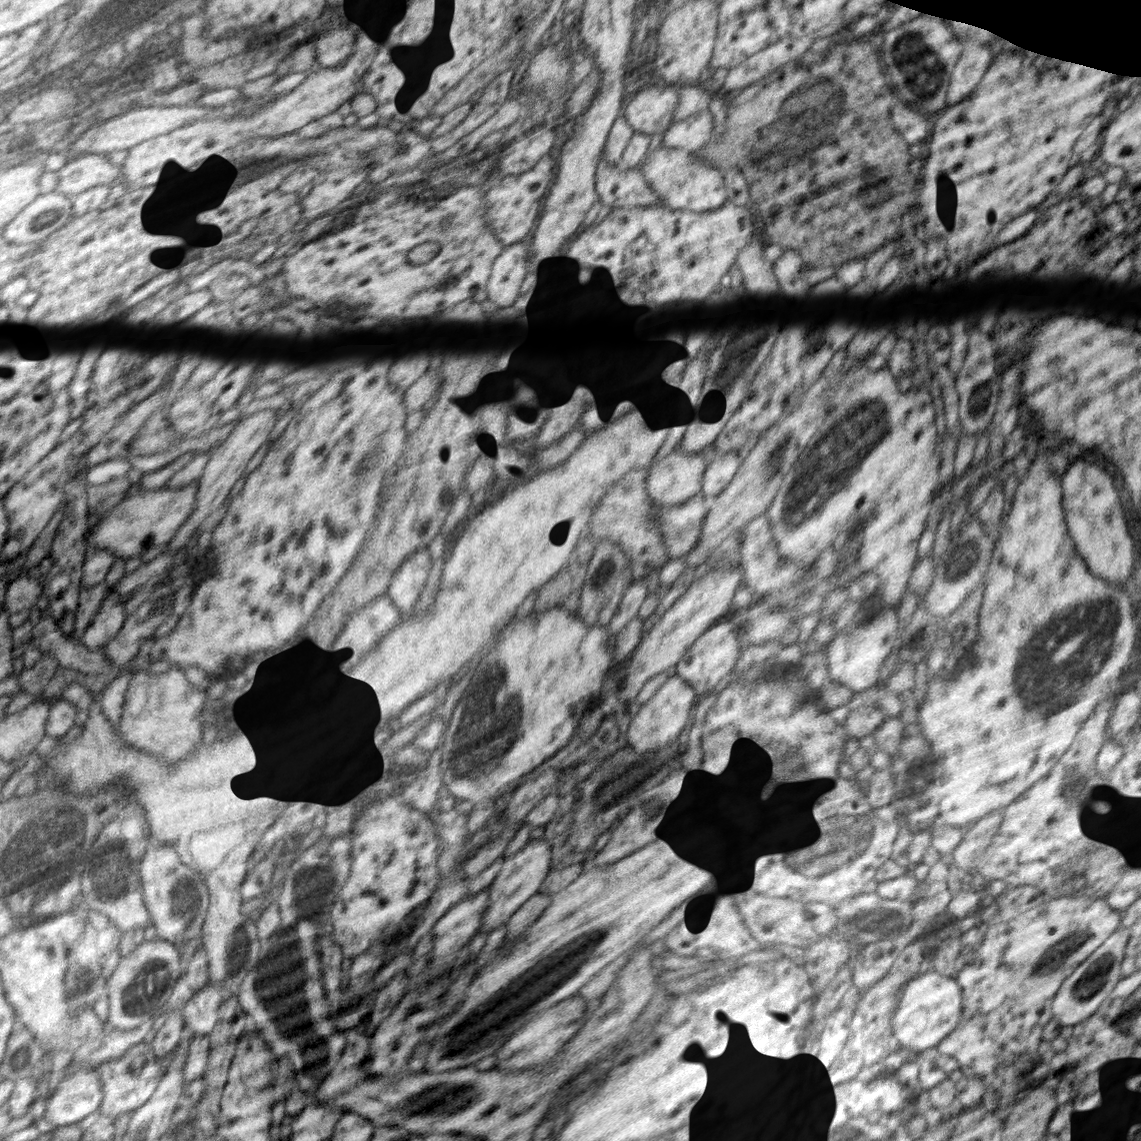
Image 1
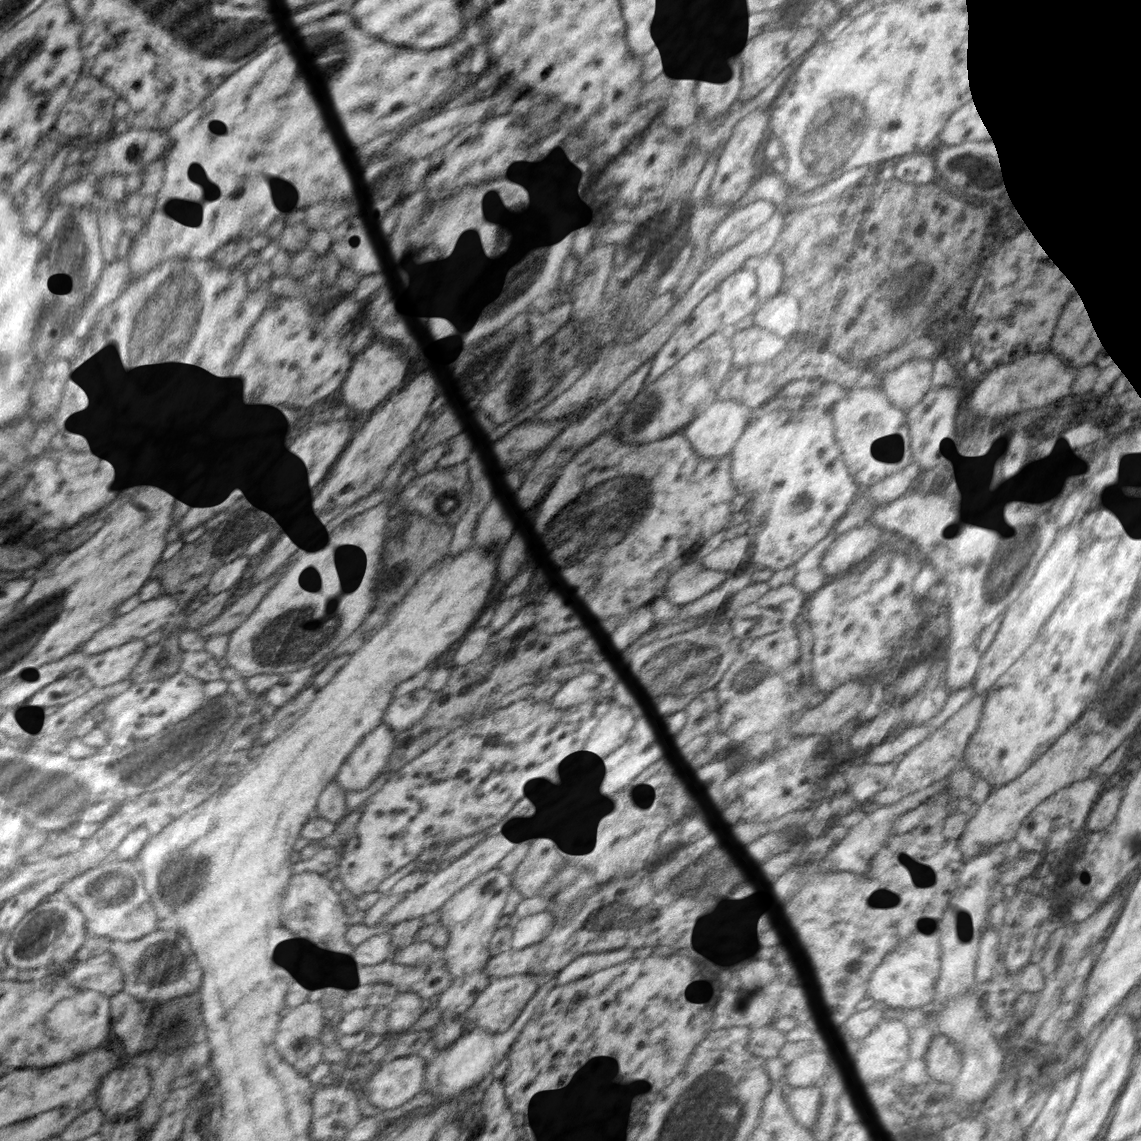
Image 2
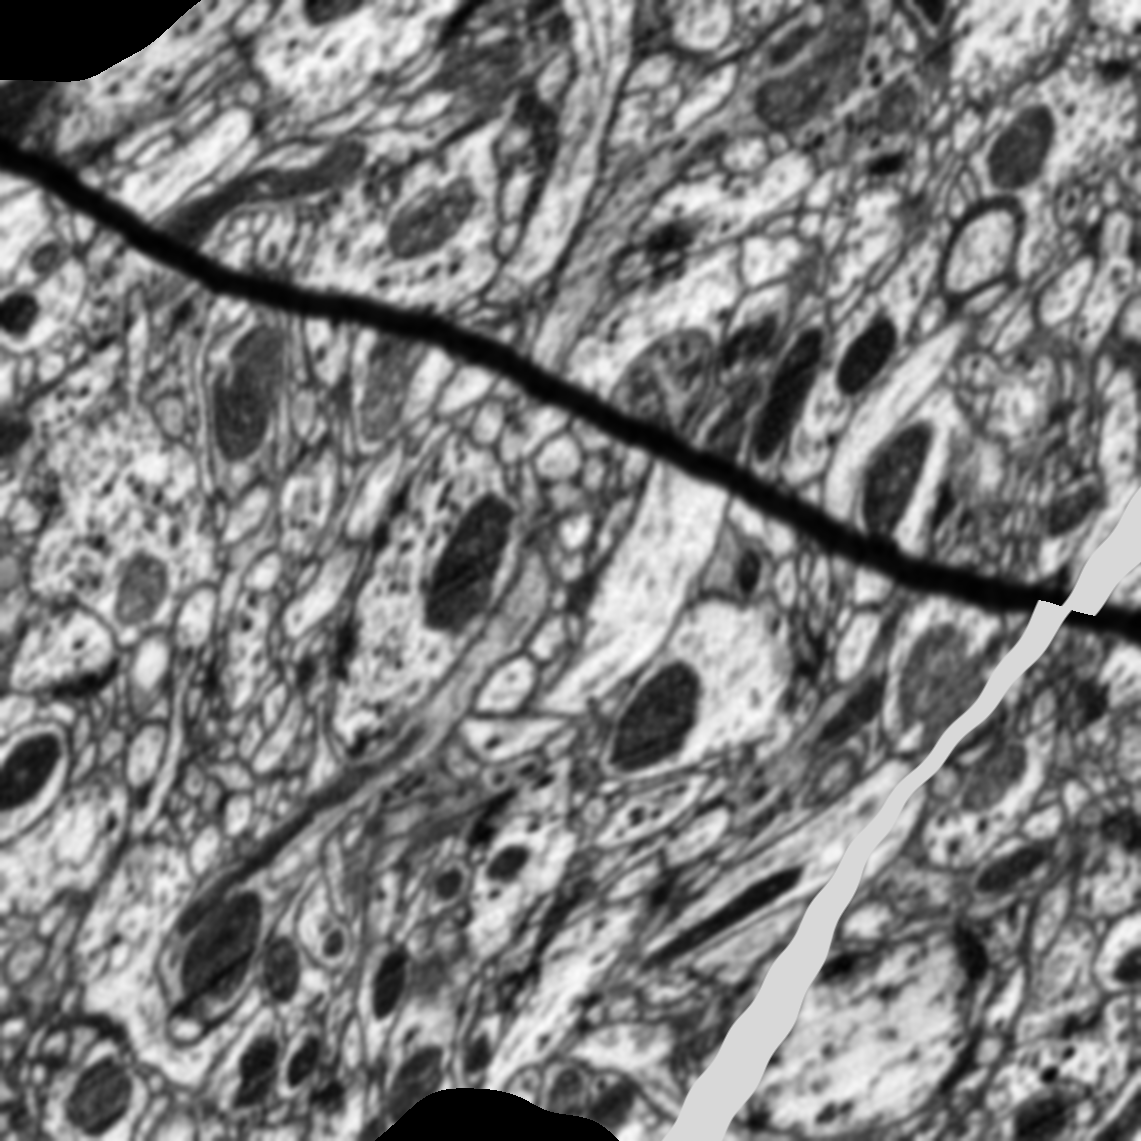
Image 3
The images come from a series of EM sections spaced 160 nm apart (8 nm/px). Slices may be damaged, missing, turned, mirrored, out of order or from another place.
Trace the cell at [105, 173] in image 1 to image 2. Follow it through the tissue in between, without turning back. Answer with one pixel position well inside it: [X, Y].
[884, 1049]

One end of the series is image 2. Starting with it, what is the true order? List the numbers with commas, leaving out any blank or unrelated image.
2, 1, 3

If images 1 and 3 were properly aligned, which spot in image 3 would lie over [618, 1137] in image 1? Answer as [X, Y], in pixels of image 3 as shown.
[794, 1123]

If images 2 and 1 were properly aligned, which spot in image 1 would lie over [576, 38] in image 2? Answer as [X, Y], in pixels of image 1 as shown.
[1047, 359]

